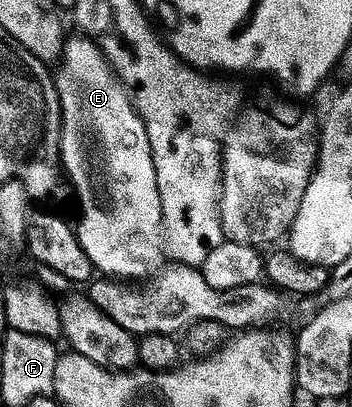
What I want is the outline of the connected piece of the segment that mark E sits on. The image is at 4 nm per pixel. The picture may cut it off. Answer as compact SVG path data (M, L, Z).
M84 35L77 36L71 36L65 42L60 57L62 65L54 73L58 109L62 113L58 155L65 178L67 175L80 203L81 215L76 223L76 232L85 254L99 274L117 281L148 281L161 274L166 267L168 246L158 176L147 128L134 108L129 90L118 80L99 46Z

